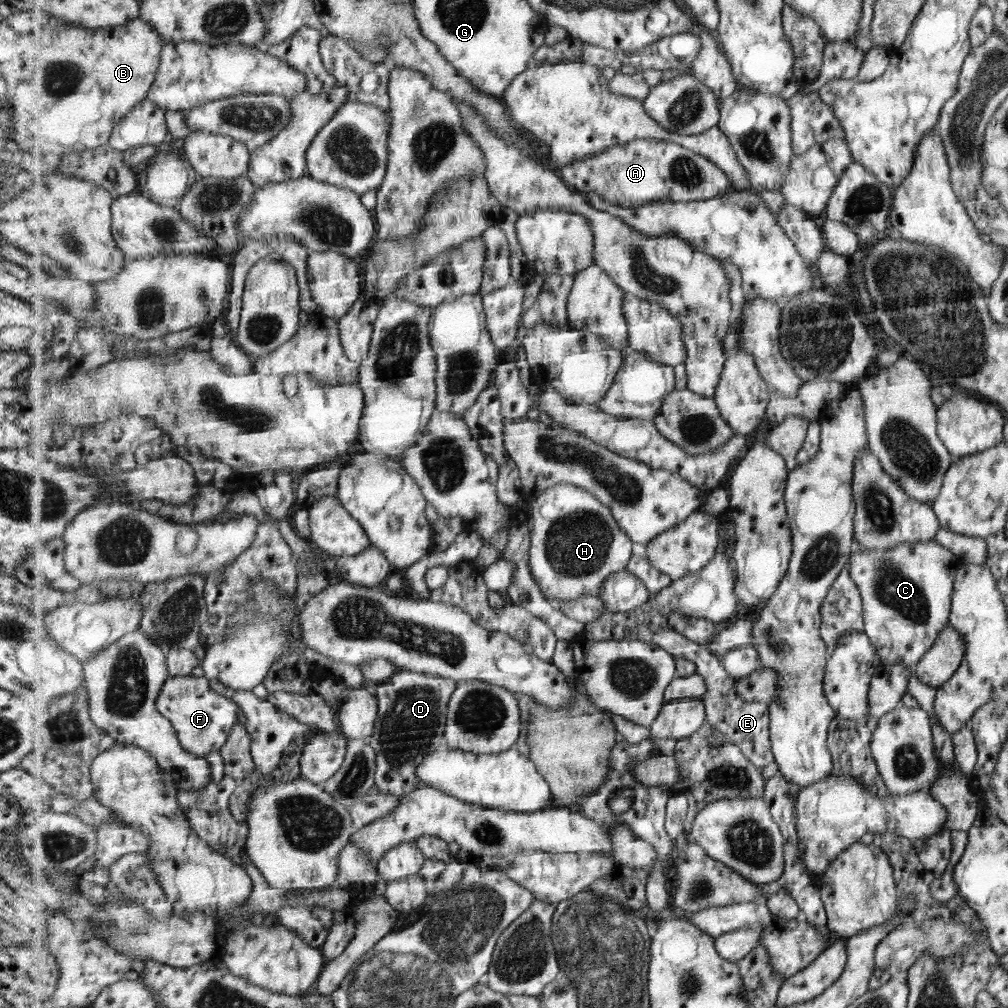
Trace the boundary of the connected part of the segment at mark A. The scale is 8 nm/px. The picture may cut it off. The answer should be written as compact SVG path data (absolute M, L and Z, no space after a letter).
M637 139L619 143L601 155L591 155L587 160L567 164L560 169L565 182L577 192L589 192L605 196L613 204L625 208L637 208L653 202L691 202L709 200L727 193L731 180L725 170L718 168L701 153L683 148L677 142Z

